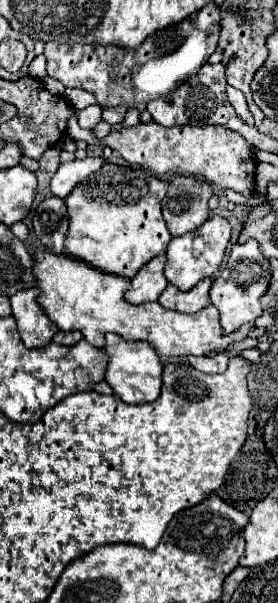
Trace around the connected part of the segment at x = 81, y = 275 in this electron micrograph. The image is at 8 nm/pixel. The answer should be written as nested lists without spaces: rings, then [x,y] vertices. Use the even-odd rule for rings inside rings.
[[[38,248],[36,252],[36,278],[40,296],[40,306],[48,312],[50,320],[64,332],[82,332],[84,340],[94,348],[102,348],[104,334],[114,332],[120,334],[128,342],[146,340],[154,346],[154,352],[160,358],[178,358],[178,356],[208,356],[210,352],[222,352],[232,342],[248,338],[254,324],[244,324],[240,330],[232,334],[224,334],[218,322],[216,306],[206,306],[196,314],[180,314],[166,310],[158,302],[152,304],[128,304],[124,300],[124,292],[128,288],[126,278],[116,278],[104,274],[100,270],[88,268],[74,258],[66,258],[64,254],[52,254],[50,250]]]

